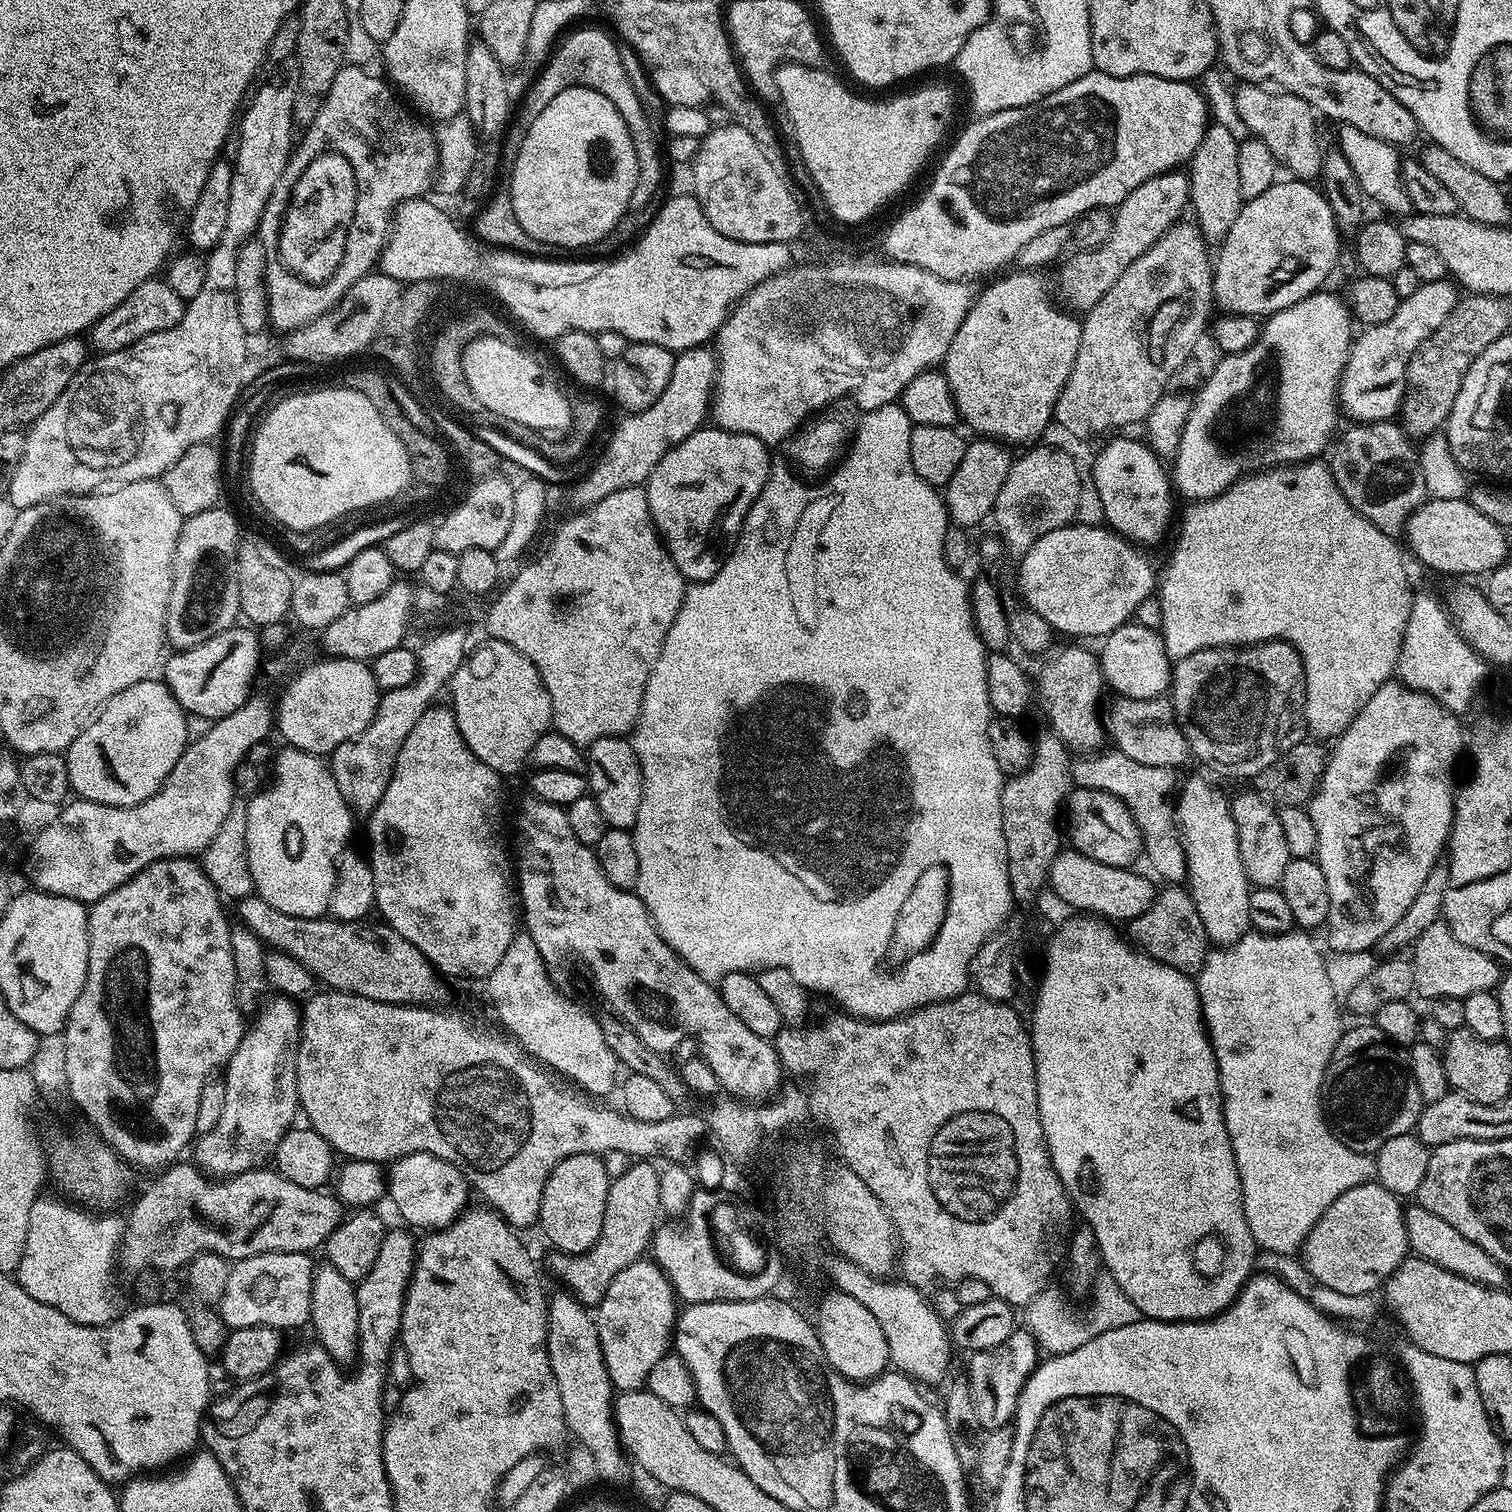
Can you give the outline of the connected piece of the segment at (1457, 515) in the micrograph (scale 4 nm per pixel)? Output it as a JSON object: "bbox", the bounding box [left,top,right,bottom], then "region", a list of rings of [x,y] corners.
{"bbox":[1404,499,1507,575],"region":[[[1429,499],[1410,517],[1404,536],[1417,558],[1428,567],[1446,574],[1485,575],[1507,561],[1505,529],[1486,518],[1467,499]]]}

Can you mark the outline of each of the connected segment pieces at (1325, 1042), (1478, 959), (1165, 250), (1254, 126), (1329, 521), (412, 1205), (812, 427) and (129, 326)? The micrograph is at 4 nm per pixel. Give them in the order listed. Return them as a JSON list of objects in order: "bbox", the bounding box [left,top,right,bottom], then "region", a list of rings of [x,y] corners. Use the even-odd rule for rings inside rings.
[{"bbox":[1195,930,1376,1257],"region":[[[1293,930],[1285,936],[1267,936],[1264,932],[1249,931],[1233,948],[1224,946],[1219,950],[1209,951],[1204,959],[1204,967],[1199,969],[1195,977],[1196,989],[1200,991],[1200,1003],[1204,1006],[1204,1018],[1208,1033],[1212,1037],[1212,1048],[1216,1051],[1216,1065],[1220,1068],[1220,1092],[1224,1096],[1224,1125],[1230,1134],[1230,1142],[1234,1150],[1234,1158],[1238,1166],[1238,1174],[1242,1182],[1244,1195],[1244,1213],[1250,1226],[1250,1234],[1261,1249],[1277,1252],[1280,1256],[1295,1257],[1304,1247],[1304,1240],[1310,1234],[1314,1222],[1322,1218],[1324,1211],[1331,1206],[1334,1198],[1346,1194],[1346,1190],[1354,1190],[1354,1186],[1369,1183],[1376,1175],[1376,1162],[1369,1153],[1350,1150],[1346,1142],[1339,1140],[1328,1123],[1322,1103],[1324,1075],[1328,1069],[1330,1058],[1338,1046],[1342,1035],[1340,1028],[1340,1008],[1336,1005],[1336,992],[1316,944],[1309,933],[1304,930]]]},{"bbox":[1410,922,1502,997],"region":[[[1437,922],[1430,926],[1410,948],[1412,986],[1415,995],[1466,997],[1475,992],[1490,992],[1502,979],[1502,968],[1491,956],[1482,954],[1454,938],[1448,925]]]},{"bbox":[1054,218,1214,436],"region":[[[1184,218],[1184,219],[1181,219],[1179,222],[1173,222],[1171,225],[1169,225],[1168,229],[1165,230],[1165,232],[1163,234],[1161,234],[1161,236],[1159,236],[1158,239],[1156,239],[1154,244],[1152,246],[1150,246],[1150,248],[1148,250],[1146,250],[1144,253],[1142,253],[1142,255],[1139,256],[1138,258],[1134,258],[1134,262],[1130,262],[1130,266],[1126,266],[1126,270],[1122,270],[1122,274],[1118,278],[1118,282],[1114,282],[1114,286],[1110,286],[1110,290],[1106,290],[1106,294],[1104,295],[1104,297],[1101,298],[1101,300],[1098,303],[1096,303],[1093,306],[1093,308],[1091,308],[1089,310],[1089,312],[1083,317],[1082,327],[1081,327],[1081,330],[1080,330],[1080,345],[1078,346],[1078,358],[1074,362],[1074,366],[1072,367],[1072,373],[1070,374],[1070,378],[1066,382],[1066,386],[1062,390],[1062,394],[1060,395],[1060,397],[1058,398],[1058,402],[1056,403],[1054,420],[1055,420],[1055,423],[1057,425],[1060,423],[1062,427],[1069,428],[1070,431],[1077,432],[1078,435],[1084,436],[1084,435],[1087,434],[1088,431],[1091,430],[1091,428],[1093,428],[1093,430],[1096,431],[1096,432],[1100,432],[1100,431],[1103,430],[1103,428],[1112,428],[1112,427],[1120,428],[1120,427],[1123,426],[1123,424],[1134,423],[1135,420],[1143,421],[1150,414],[1150,410],[1153,408],[1153,406],[1160,401],[1160,397],[1161,397],[1162,393],[1165,391],[1164,383],[1166,383],[1167,380],[1170,379],[1171,376],[1174,375],[1175,372],[1178,371],[1179,368],[1182,367],[1183,364],[1186,363],[1188,359],[1191,358],[1192,351],[1195,350],[1196,343],[1199,342],[1200,335],[1203,334],[1204,327],[1206,327],[1207,324],[1208,324],[1208,311],[1210,311],[1210,310],[1213,311],[1213,308],[1214,308],[1214,297],[1213,297],[1213,294],[1212,294],[1212,274],[1213,274],[1213,271],[1214,271],[1214,264],[1213,264],[1213,261],[1210,259],[1210,256],[1209,256],[1209,260],[1208,260],[1208,249],[1210,249],[1210,248],[1209,248],[1209,245],[1206,243],[1203,234],[1200,232],[1200,228],[1199,228],[1198,224],[1193,222],[1191,219],[1188,219],[1188,220],[1186,220],[1186,218]],[[1174,300],[1188,300],[1188,302],[1189,302],[1189,304],[1188,304],[1189,316],[1182,317],[1181,320],[1180,320],[1180,324],[1168,324],[1168,325],[1160,324],[1152,332],[1152,324],[1151,324],[1150,321],[1148,321],[1148,319],[1150,319],[1151,316],[1154,315],[1155,312],[1158,311],[1159,308],[1162,307],[1164,304],[1168,304],[1168,303],[1170,303]],[[1107,380],[1113,380],[1114,383],[1120,384],[1116,388],[1116,392],[1117,392],[1118,395],[1120,395],[1120,400],[1121,400],[1121,404],[1118,405],[1117,408],[1112,408],[1111,402],[1108,401],[1108,400],[1104,400],[1108,396]],[[1092,400],[1104,400],[1104,401],[1101,402],[1100,408],[1092,408]]]},{"bbox":[1234,83,1322,181],"region":[[[1241,83],[1239,87],[1234,92],[1236,108],[1251,135],[1264,142],[1277,165],[1285,164],[1295,179],[1315,181],[1322,172],[1322,147],[1316,141],[1318,116],[1312,105],[1289,92],[1269,90],[1259,84]]]},{"bbox":[1158,458,1414,738],"region":[[[1309,458],[1303,462],[1288,462],[1283,466],[1268,466],[1265,472],[1256,472],[1253,476],[1248,474],[1241,475],[1236,483],[1230,485],[1220,496],[1216,496],[1213,500],[1202,500],[1191,505],[1192,508],[1184,516],[1184,521],[1180,524],[1180,537],[1176,540],[1176,549],[1172,552],[1172,562],[1168,566],[1166,576],[1158,588],[1158,599],[1162,606],[1162,626],[1159,631],[1164,638],[1164,645],[1168,650],[1169,656],[1179,658],[1181,656],[1189,656],[1198,650],[1206,650],[1207,648],[1227,648],[1229,646],[1247,646],[1250,644],[1264,644],[1267,640],[1285,640],[1288,644],[1293,644],[1296,653],[1302,658],[1304,663],[1304,723],[1307,731],[1312,732],[1313,737],[1324,738],[1320,736],[1329,736],[1335,738],[1343,732],[1344,727],[1349,724],[1362,710],[1362,706],[1366,706],[1366,702],[1370,702],[1370,698],[1374,698],[1374,690],[1378,690],[1388,681],[1393,679],[1394,673],[1397,671],[1400,663],[1400,651],[1402,650],[1402,642],[1406,634],[1406,626],[1408,620],[1412,616],[1412,602],[1414,599],[1414,591],[1412,592],[1412,584],[1408,581],[1408,568],[1404,565],[1404,556],[1400,553],[1400,548],[1396,545],[1397,541],[1391,536],[1387,536],[1382,530],[1378,530],[1378,526],[1374,526],[1374,522],[1370,522],[1358,510],[1354,510],[1354,506],[1350,506],[1350,502],[1342,494],[1342,490],[1336,484],[1335,478],[1332,476],[1331,467],[1327,463],[1323,464],[1323,459]]]},{"bbox":[386,1152,466,1230],"region":[[[428,1152],[414,1153],[410,1156],[402,1157],[396,1160],[395,1163],[393,1163],[389,1168],[392,1168],[392,1169],[390,1169],[389,1172],[387,1169],[387,1172],[386,1172],[386,1176],[388,1179],[388,1187],[386,1192],[387,1192],[387,1195],[394,1202],[398,1202],[398,1210],[400,1211],[401,1221],[408,1223],[408,1220],[409,1220],[410,1223],[421,1224],[421,1226],[424,1228],[432,1227],[432,1230],[443,1230],[443,1229],[452,1227],[452,1225],[455,1224],[456,1221],[460,1219],[462,1213],[465,1211],[465,1208],[466,1208],[466,1205],[464,1205],[464,1180],[466,1184],[466,1176],[465,1176],[465,1173],[461,1171],[461,1169],[454,1168],[452,1167],[451,1164],[445,1164],[437,1160],[435,1156],[430,1155],[430,1153]]]},{"bbox":[770,402,864,492],"region":[[[840,402],[827,405],[821,420],[813,419],[805,423],[782,443],[775,445],[770,456],[770,467],[781,468],[782,475],[792,480],[794,490],[824,492],[824,488],[836,480],[836,472],[844,460],[852,460],[852,452],[856,452],[856,444],[860,444],[860,428],[864,428],[864,424],[861,413],[855,407],[843,408],[842,405]]]},{"bbox":[90,279,186,352],"region":[[[167,279],[144,280],[132,291],[113,312],[107,312],[90,329],[90,337],[96,343],[96,352],[117,352],[119,348],[129,348],[133,340],[140,340],[155,332],[166,332],[175,327],[184,317],[186,302],[170,287]]]}]

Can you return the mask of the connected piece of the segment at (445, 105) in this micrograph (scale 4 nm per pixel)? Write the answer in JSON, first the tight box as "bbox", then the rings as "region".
{"bbox":[382,7,470,121],"region":[[[405,7],[393,36],[382,44],[382,61],[388,67],[387,79],[416,103],[420,112],[443,121],[461,109],[464,94],[464,67],[470,35],[464,29],[463,7]]]}

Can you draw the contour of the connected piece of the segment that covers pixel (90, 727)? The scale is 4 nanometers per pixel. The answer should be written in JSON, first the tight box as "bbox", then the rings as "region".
{"bbox":[66,678,189,808],"region":[[[156,678],[139,680],[137,684],[131,684],[129,688],[112,697],[72,739],[66,749],[68,783],[79,799],[119,808],[134,806],[149,800],[160,789],[189,743],[186,713],[172,697],[168,685]]]}

